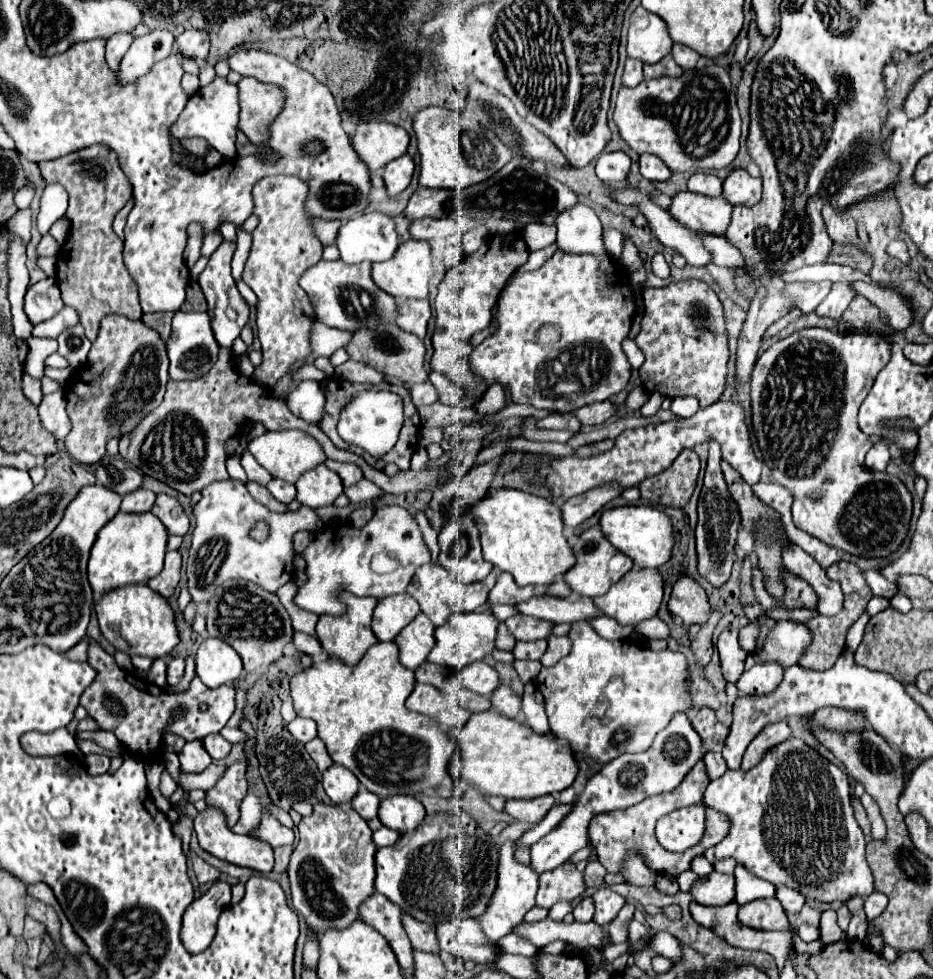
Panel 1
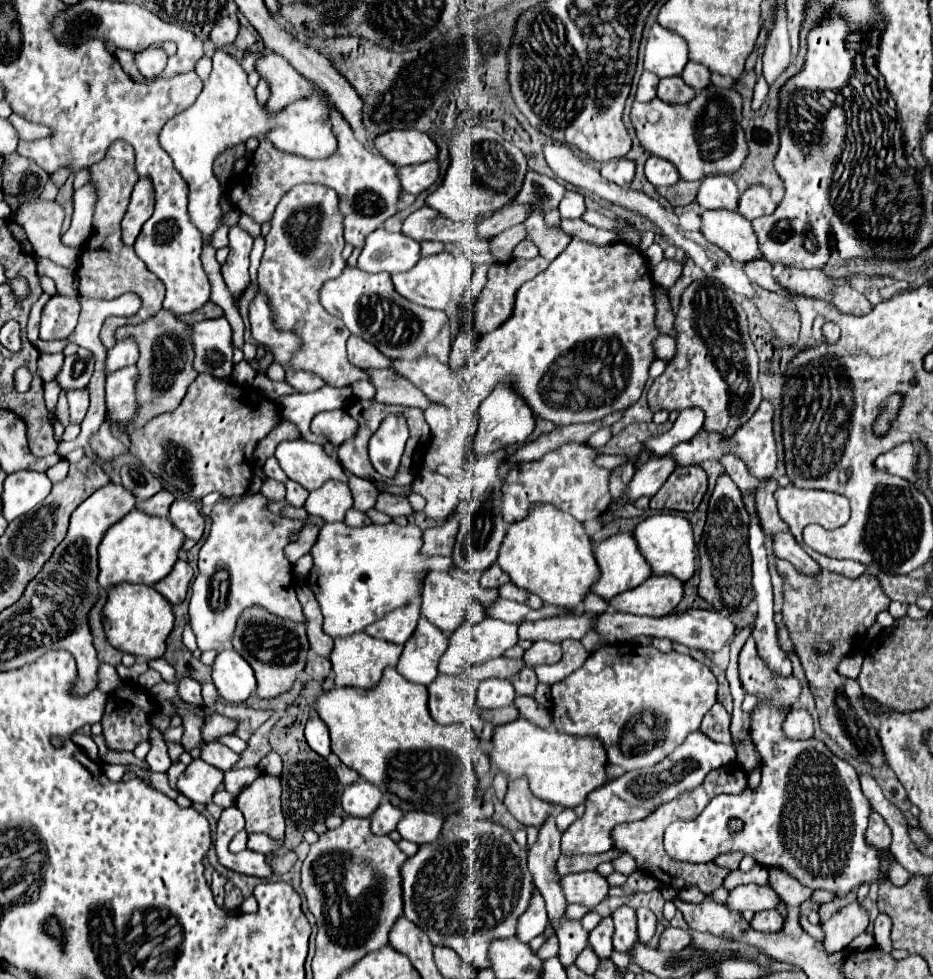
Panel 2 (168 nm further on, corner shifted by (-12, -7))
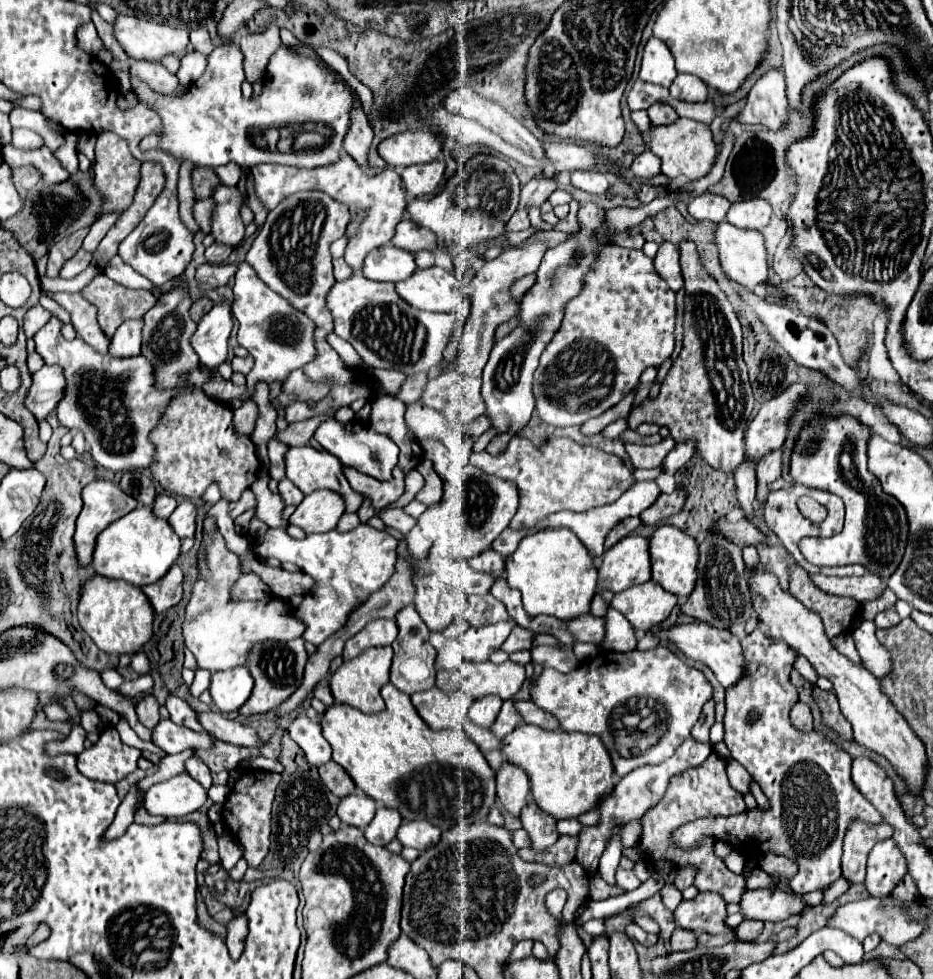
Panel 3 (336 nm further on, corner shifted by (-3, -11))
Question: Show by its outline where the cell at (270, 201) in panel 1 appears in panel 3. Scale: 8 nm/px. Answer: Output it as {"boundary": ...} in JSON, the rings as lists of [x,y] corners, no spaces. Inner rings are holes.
{"boundary":[[[319,190],[299,192],[285,198],[277,208],[269,212],[259,236],[253,240],[245,256],[245,260],[255,268],[257,276],[271,290],[281,294],[293,308],[307,312],[307,316],[317,324],[315,330],[317,358],[303,368],[303,372],[313,382],[321,382],[327,378],[333,380],[335,384],[355,382],[355,374],[343,364],[339,354],[325,342],[325,336],[333,332],[331,312],[327,312],[327,304],[325,304],[327,292],[335,284],[329,246],[333,240],[345,234],[349,222],[351,222],[351,214],[345,204],[333,200],[331,196]],[[277,264],[285,264],[285,270]]]}

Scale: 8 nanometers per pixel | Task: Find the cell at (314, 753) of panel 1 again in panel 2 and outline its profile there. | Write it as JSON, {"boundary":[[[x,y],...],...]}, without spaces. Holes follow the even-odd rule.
{"boundary":[[[330,754],[328,758],[328,764],[334,768],[334,772],[336,772],[336,776],[338,776],[338,780],[346,786],[346,784],[352,784],[352,782],[356,782],[358,780],[358,774],[352,770],[352,768],[348,768],[346,764],[342,764],[340,762],[340,758],[336,758],[334,754]]]}

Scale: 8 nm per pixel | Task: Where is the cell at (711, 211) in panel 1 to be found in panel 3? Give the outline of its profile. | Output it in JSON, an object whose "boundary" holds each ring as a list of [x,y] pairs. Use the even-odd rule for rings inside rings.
{"boundary":[[[729,222],[717,224],[715,232],[715,242],[719,248],[719,258],[725,274],[735,280],[737,284],[753,290],[755,286],[767,284],[769,282],[769,264],[767,264],[767,250],[765,250],[765,240],[763,234],[757,230],[741,230],[735,228]]]}

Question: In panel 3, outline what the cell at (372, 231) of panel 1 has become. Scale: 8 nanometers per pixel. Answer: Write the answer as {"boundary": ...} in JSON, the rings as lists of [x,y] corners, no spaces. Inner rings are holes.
{"boundary":[[[385,244],[373,250],[363,264],[363,276],[377,282],[401,282],[417,270],[415,258],[407,250],[399,250],[393,244]]]}

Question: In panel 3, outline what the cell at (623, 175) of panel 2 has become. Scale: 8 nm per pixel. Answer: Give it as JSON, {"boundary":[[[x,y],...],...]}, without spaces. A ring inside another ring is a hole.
{"boundary":[[[573,172],[571,184],[589,194],[605,194],[609,188],[609,176],[601,172]]]}

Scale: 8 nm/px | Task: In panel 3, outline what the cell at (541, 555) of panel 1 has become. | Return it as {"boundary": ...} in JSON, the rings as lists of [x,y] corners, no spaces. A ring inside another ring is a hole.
{"boundary":[[[561,528],[529,534],[507,558],[505,568],[507,582],[511,588],[521,592],[527,614],[547,614],[565,622],[589,614],[591,600],[597,590],[597,570],[587,548],[579,544],[579,538],[571,530]]]}

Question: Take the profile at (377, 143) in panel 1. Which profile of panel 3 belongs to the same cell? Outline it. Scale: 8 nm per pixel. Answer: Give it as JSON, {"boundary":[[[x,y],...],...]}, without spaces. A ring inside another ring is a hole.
{"boundary":[[[425,130],[401,132],[385,138],[379,144],[381,158],[395,168],[433,162],[435,158],[439,158],[441,150],[443,150],[441,136]]]}

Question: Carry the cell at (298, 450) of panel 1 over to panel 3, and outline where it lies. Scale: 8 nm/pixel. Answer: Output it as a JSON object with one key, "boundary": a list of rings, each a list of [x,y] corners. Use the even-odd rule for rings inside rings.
{"boundary":[[[293,446],[293,448],[289,448],[287,454],[285,454],[285,462],[287,462],[287,478],[289,478],[301,492],[311,494],[311,492],[315,492],[315,490],[319,490],[319,488],[333,490],[333,492],[337,492],[337,494],[343,496],[343,500],[345,500],[345,504],[347,504],[347,512],[357,512],[359,506],[363,504],[365,498],[351,490],[351,486],[349,486],[345,474],[343,474],[343,464],[341,464],[335,456],[331,456],[329,452],[325,452],[325,450],[315,450],[313,446],[301,446],[301,448]]]}

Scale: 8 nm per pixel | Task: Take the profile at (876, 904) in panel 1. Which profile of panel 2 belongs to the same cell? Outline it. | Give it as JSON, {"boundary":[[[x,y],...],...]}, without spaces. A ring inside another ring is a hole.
{"boundary":[[[880,912],[874,922],[874,938],[876,938],[876,946],[888,954],[892,954],[894,950],[890,942],[890,928],[892,928],[892,920]]]}

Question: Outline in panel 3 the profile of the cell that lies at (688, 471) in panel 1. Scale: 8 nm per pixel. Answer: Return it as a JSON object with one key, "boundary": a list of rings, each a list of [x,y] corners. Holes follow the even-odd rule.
{"boundary":[[[677,488],[673,494],[661,494],[651,508],[647,508],[645,512],[639,514],[639,518],[645,526],[653,526],[653,524],[661,522],[663,518],[681,512],[683,504],[685,504],[685,492],[681,488]]]}

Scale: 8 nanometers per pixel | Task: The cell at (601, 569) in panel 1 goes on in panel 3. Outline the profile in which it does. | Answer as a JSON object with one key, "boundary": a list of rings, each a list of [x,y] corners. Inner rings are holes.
{"boundary":[[[631,534],[603,554],[603,566],[599,568],[601,588],[619,592],[647,580],[651,580],[651,556],[647,538]]]}

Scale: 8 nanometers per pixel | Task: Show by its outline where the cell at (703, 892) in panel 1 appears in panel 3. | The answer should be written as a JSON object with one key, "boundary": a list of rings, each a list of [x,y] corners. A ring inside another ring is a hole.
{"boundary":[[[779,886],[745,890],[741,898],[741,914],[761,922],[783,922],[789,916],[799,916],[803,910],[803,898],[799,894],[787,894]]]}

